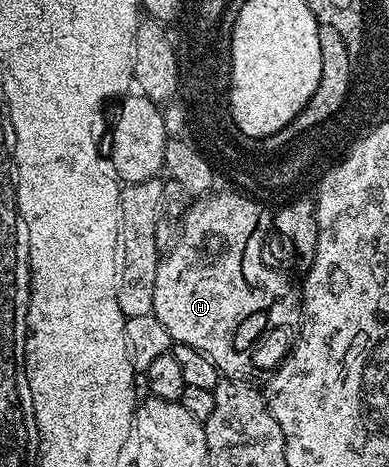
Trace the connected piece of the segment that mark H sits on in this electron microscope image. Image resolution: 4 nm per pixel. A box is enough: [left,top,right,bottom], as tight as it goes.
[154,191,293,379]

